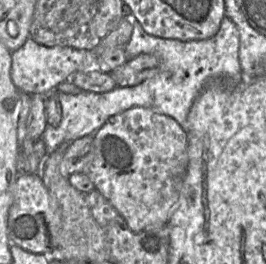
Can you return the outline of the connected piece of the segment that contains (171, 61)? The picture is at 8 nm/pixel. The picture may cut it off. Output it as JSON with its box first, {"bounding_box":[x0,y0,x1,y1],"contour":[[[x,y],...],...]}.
{"bounding_box":[41,16,247,155],"contour":[[[225,16],[221,22],[220,29],[211,38],[203,40],[181,41],[178,39],[166,39],[150,35],[144,31],[138,20],[133,22],[133,31],[129,42],[124,50],[128,59],[133,59],[139,54],[153,54],[159,58],[158,71],[151,77],[134,86],[117,86],[109,92],[97,93],[81,91],[78,94],[58,93],[58,99],[62,108],[62,119],[58,126],[47,124],[41,140],[45,144],[46,155],[50,155],[61,144],[70,144],[83,136],[94,135],[111,117],[120,114],[133,107],[145,107],[160,114],[175,119],[187,133],[188,113],[204,86],[212,79],[222,77],[234,84],[239,84],[247,79],[241,69],[239,58],[240,35],[237,26]]]}

